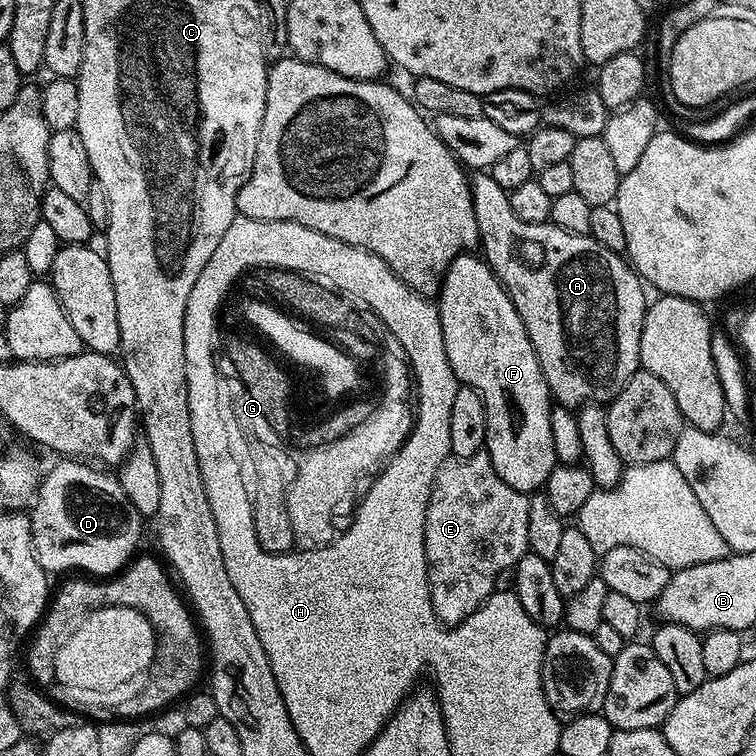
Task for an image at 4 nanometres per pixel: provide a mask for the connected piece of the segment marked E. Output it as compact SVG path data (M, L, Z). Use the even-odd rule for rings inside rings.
M487 451L470 454L470 458L449 454L442 466L438 466L424 523L424 563L426 579L430 582L432 614L441 625L455 626L470 618L470 614L477 612L496 591L494 578L498 578L498 573L515 568L516 563L524 557L528 551L528 502L529 497L525 493L514 490L514 486L506 486L506 482L498 478Z

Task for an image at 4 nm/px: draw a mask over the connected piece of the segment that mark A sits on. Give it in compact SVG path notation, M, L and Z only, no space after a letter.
M476 170L471 173L470 183L472 186L472 201L474 202L474 218L478 218L478 230L480 231L479 247L482 251L483 259L487 260L492 268L493 274L500 280L500 285L508 292L508 297L514 302L514 310L522 318L522 326L526 326L526 334L534 346L534 354L538 358L538 366L542 366L542 374L548 383L548 391L552 393L552 399L559 407L579 410L584 404L602 404L607 405L619 394L630 382L632 375L641 367L640 363L640 339L642 338L642 326L644 325L644 316L648 312L650 303L649 297L644 297L646 291L645 285L639 276L636 275L631 263L621 253L606 250L592 236L579 236L570 234L562 230L556 224L551 222L547 224L531 224L522 222L514 210L510 210L509 192L498 182L494 182L491 174L484 170Z

